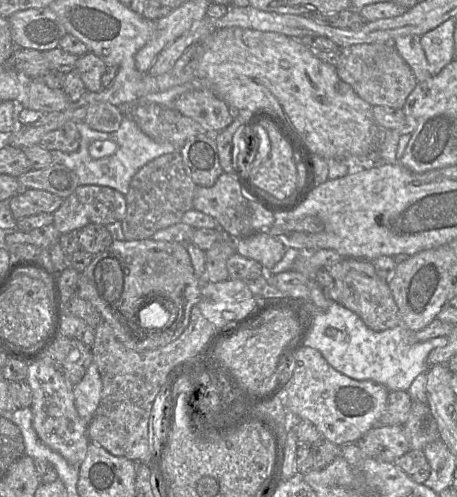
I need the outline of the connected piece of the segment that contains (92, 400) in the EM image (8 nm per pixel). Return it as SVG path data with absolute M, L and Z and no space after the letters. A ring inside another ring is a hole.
M93 361L83 379L74 386L74 403L78 415L88 425L99 406L103 389L102 378L97 364Z

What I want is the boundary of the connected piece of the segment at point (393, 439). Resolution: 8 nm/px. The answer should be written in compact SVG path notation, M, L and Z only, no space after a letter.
M377 424L356 444L365 456L389 463L410 450L403 426Z

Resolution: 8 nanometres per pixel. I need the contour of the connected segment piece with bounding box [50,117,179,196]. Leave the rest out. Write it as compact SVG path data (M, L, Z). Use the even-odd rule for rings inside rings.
M124 117L121 126L115 132L100 132L90 128L85 122L78 122L77 129L81 135L80 146L77 151L65 153L58 150L50 151L53 163L62 164L74 171L80 185L98 185L113 188L126 196L133 176L152 160L175 151L179 151L170 142L158 143L141 131L137 124L129 117ZM102 140L111 140L118 145L117 151L99 158Z

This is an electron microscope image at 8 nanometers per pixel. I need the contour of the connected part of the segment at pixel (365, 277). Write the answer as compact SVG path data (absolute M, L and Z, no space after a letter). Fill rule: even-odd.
M344 258L326 270L334 279L333 287L326 292L327 297L353 311L371 330L383 331L402 325L388 282L376 273L372 261Z

